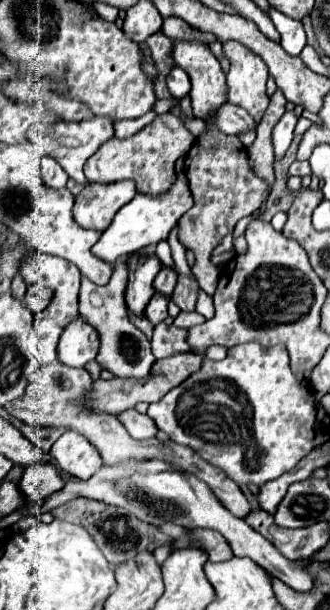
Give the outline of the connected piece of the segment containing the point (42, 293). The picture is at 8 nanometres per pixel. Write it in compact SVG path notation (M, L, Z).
M40 283L30 285L26 295L24 295L24 303L26 303L26 307L30 309L32 315L44 311L50 305L50 301L52 301L52 291L46 285L40 285Z

